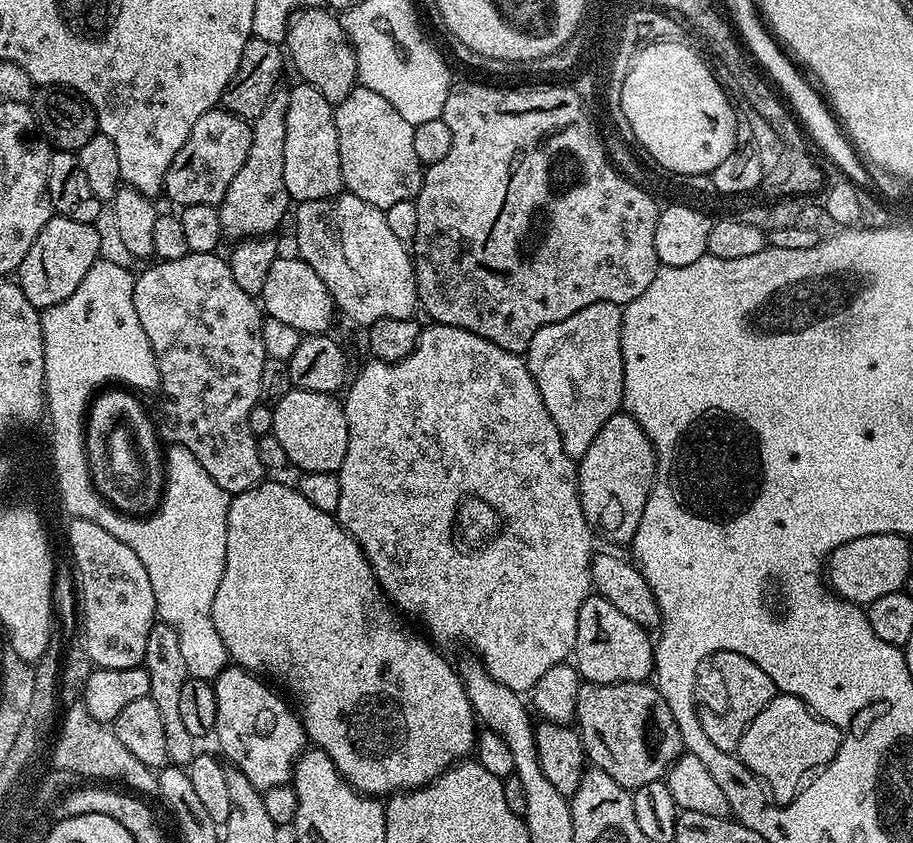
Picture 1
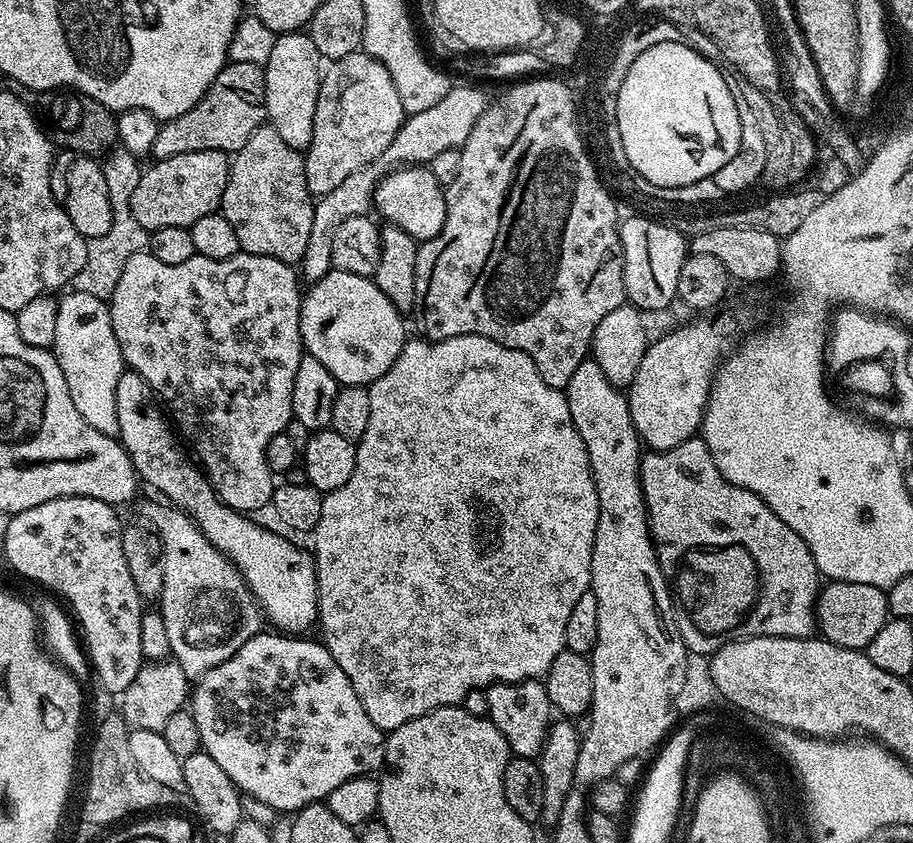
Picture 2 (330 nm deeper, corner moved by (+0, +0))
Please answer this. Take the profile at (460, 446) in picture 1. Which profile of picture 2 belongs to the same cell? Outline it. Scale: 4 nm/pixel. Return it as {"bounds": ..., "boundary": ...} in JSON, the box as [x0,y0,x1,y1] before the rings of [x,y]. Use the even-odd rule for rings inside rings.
{"bounds":[314,334,598,734],"boundary":[[[474,334],[455,336],[445,340],[431,341],[427,338],[420,340],[405,339],[402,354],[368,388],[370,394],[370,419],[366,425],[366,434],[356,444],[356,457],[354,458],[354,474],[350,474],[350,482],[338,486],[338,490],[323,493],[322,518],[318,518],[318,526],[314,533],[316,548],[314,559],[316,562],[316,607],[318,609],[318,629],[323,644],[328,647],[330,654],[334,654],[334,662],[342,666],[346,678],[354,686],[354,694],[358,694],[358,702],[362,702],[366,709],[366,718],[374,722],[385,734],[394,731],[408,720],[418,718],[422,714],[432,712],[436,708],[450,708],[464,702],[475,688],[487,690],[492,684],[517,684],[523,680],[535,680],[547,677],[550,666],[559,652],[565,651],[564,639],[566,638],[566,622],[570,618],[578,598],[586,594],[592,587],[592,551],[594,550],[594,534],[598,530],[598,490],[594,486],[594,478],[590,470],[590,458],[586,454],[586,442],[582,442],[582,434],[574,430],[574,422],[570,418],[570,406],[567,395],[554,386],[546,386],[542,382],[542,374],[538,374],[538,366],[522,350],[514,350],[510,346],[502,346],[490,338],[482,338]]]}

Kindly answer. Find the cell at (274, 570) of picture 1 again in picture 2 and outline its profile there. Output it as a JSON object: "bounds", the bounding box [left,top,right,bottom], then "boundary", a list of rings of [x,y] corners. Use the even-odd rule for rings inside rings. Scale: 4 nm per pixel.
{"bounds":[114,370,318,634],"boundary":[[[126,370],[118,378],[118,386],[114,394],[114,406],[118,414],[118,439],[124,445],[128,456],[136,468],[137,477],[144,480],[156,492],[161,492],[163,499],[173,508],[187,514],[195,524],[200,527],[200,532],[216,549],[231,560],[232,565],[244,576],[248,583],[248,591],[256,596],[256,603],[260,605],[261,613],[266,617],[273,629],[284,634],[304,634],[307,628],[317,623],[318,609],[316,607],[316,562],[311,551],[303,552],[298,545],[287,535],[279,536],[260,524],[255,524],[255,519],[249,518],[245,513],[236,512],[226,506],[216,497],[216,491],[204,475],[203,471],[190,459],[189,453],[182,447],[169,417],[162,411],[157,397],[154,395],[147,382],[139,374]]]}

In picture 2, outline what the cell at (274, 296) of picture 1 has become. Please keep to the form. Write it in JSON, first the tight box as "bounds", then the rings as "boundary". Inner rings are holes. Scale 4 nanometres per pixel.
{"bounds":[300,271,406,386],"boundary":[[[330,271],[303,293],[300,302],[300,333],[304,351],[318,358],[341,386],[370,386],[402,354],[406,339],[405,317],[378,290],[371,276]]]}

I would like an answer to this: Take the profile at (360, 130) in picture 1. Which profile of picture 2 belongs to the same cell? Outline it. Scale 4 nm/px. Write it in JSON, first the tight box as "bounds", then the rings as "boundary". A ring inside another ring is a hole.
{"bounds":[375,166,446,242],"boundary":[[[400,166],[388,173],[376,188],[375,211],[381,212],[387,223],[406,230],[418,242],[434,238],[446,222],[445,189],[434,178],[431,167]]]}

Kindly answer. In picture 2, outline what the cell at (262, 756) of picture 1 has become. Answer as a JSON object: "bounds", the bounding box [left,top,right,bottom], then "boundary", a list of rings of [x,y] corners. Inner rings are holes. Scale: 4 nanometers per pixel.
{"bounds":[190,630,386,814],"boundary":[[[262,630],[256,636],[250,638],[236,653],[226,662],[214,666],[206,675],[199,677],[195,681],[190,692],[190,711],[194,722],[198,722],[198,734],[200,735],[200,746],[203,752],[210,754],[222,770],[226,770],[230,782],[239,788],[243,795],[252,795],[261,802],[266,802],[267,806],[272,806],[277,814],[295,814],[308,804],[319,804],[327,801],[328,796],[342,786],[342,782],[350,782],[350,778],[359,776],[372,776],[379,773],[384,768],[384,742],[386,734],[370,718],[366,718],[366,709],[362,702],[358,702],[358,694],[354,694],[354,686],[350,678],[346,678],[342,666],[334,662],[334,654],[319,639],[304,640],[300,634],[281,634],[276,630]]]}

